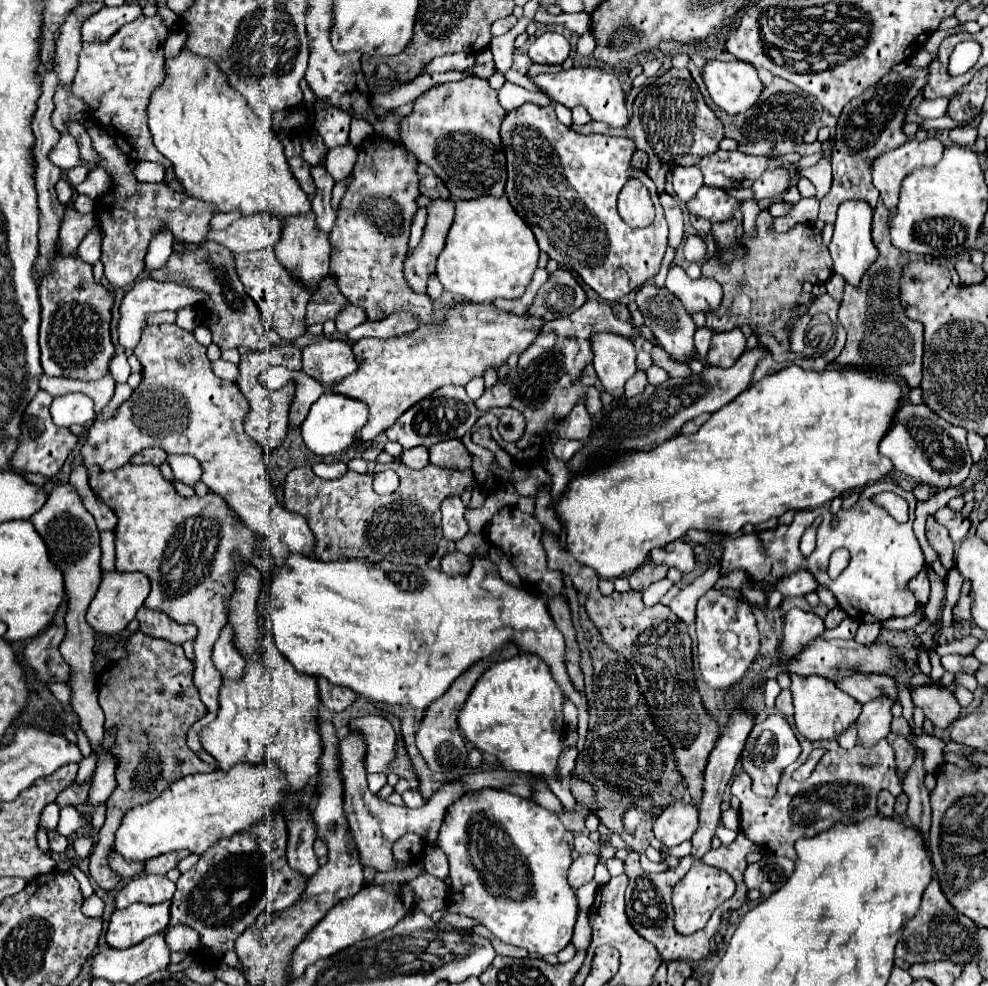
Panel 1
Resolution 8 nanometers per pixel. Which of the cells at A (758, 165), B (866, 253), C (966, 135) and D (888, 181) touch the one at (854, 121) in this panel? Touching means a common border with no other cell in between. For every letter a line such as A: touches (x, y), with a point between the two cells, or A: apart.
A: apart
B: touches (850, 199)
C: apart
D: touches (873, 164)

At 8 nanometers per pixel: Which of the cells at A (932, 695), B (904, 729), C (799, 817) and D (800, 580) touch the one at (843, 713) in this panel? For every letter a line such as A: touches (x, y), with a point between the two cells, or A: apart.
A: apart
B: apart
C: touches (815, 741)
D: apart

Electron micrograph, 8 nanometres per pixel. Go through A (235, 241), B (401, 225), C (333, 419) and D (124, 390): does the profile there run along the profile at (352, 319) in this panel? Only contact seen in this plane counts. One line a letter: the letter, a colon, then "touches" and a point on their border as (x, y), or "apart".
A: apart
B: touches (363, 309)
C: apart
D: apart

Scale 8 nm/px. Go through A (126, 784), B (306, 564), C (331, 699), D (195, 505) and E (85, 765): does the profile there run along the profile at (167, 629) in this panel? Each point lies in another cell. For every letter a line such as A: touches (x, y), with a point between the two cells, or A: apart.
A: touches (160, 638)
B: apart
C: apart
D: touches (173, 619)
E: apart

